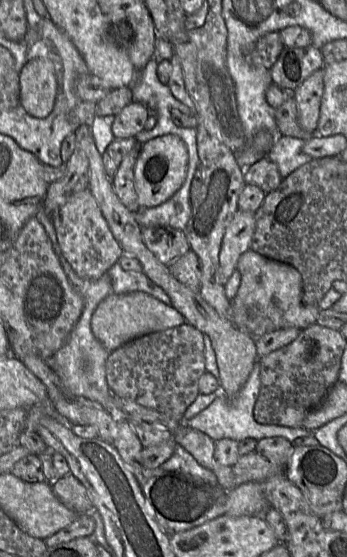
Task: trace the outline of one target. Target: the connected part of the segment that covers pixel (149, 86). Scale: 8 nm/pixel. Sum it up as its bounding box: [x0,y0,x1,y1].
[131,58,196,118]

